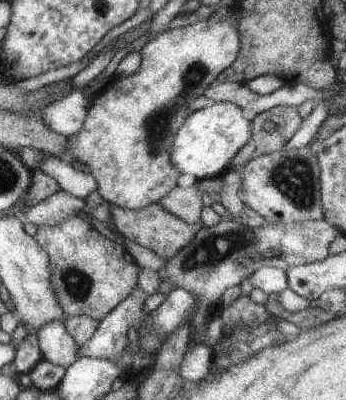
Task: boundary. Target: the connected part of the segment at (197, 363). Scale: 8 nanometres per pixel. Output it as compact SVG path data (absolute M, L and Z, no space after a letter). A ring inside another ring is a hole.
M198 344L189 348L182 356L178 375L186 381L197 382L210 373L213 362L213 348Z

